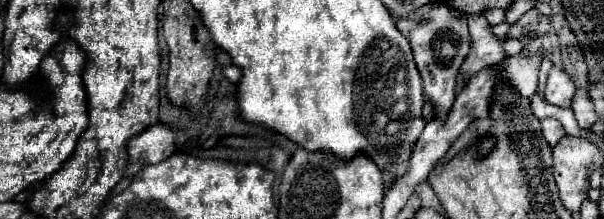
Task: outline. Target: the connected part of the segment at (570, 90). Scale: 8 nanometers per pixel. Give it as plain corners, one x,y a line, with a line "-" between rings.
552,68
550,76
548,76
548,84
546,84
546,102
556,104
556,106
570,106
572,98
574,98
574,82
570,80
570,76
560,70
560,68

